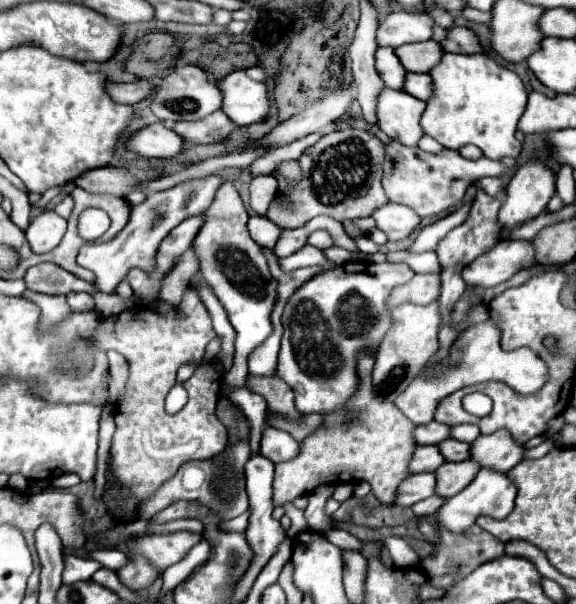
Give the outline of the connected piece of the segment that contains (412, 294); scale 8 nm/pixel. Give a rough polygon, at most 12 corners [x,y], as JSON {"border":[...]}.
{"border":[[417,274],[387,304],[425,306],[441,292],[439,274]]}

